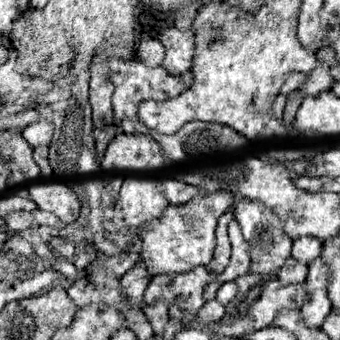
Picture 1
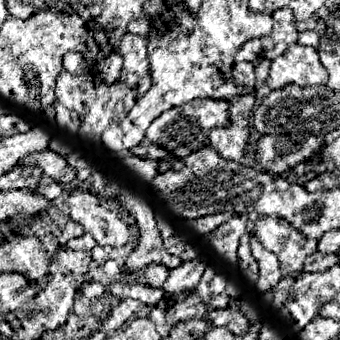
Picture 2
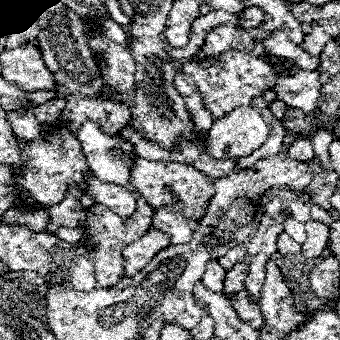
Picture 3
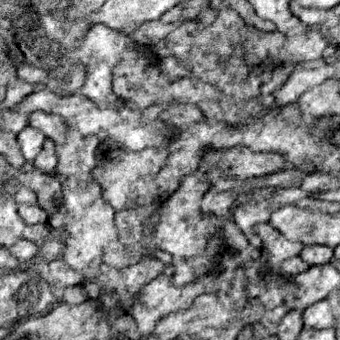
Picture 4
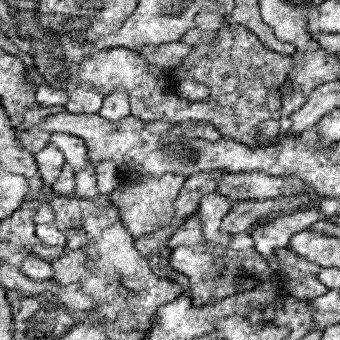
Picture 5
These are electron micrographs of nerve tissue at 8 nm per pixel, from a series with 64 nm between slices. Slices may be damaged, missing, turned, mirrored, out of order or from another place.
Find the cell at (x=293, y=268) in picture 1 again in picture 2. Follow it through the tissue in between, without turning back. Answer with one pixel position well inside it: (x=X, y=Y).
(x=317, y=263)

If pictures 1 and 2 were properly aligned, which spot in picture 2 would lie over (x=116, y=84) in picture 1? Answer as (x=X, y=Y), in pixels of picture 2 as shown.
(x=80, y=118)

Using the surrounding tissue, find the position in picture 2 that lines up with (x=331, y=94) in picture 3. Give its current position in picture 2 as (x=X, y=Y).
(x=198, y=318)

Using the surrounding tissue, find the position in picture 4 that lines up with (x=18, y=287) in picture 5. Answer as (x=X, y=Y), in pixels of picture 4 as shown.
(x=0, y=265)

